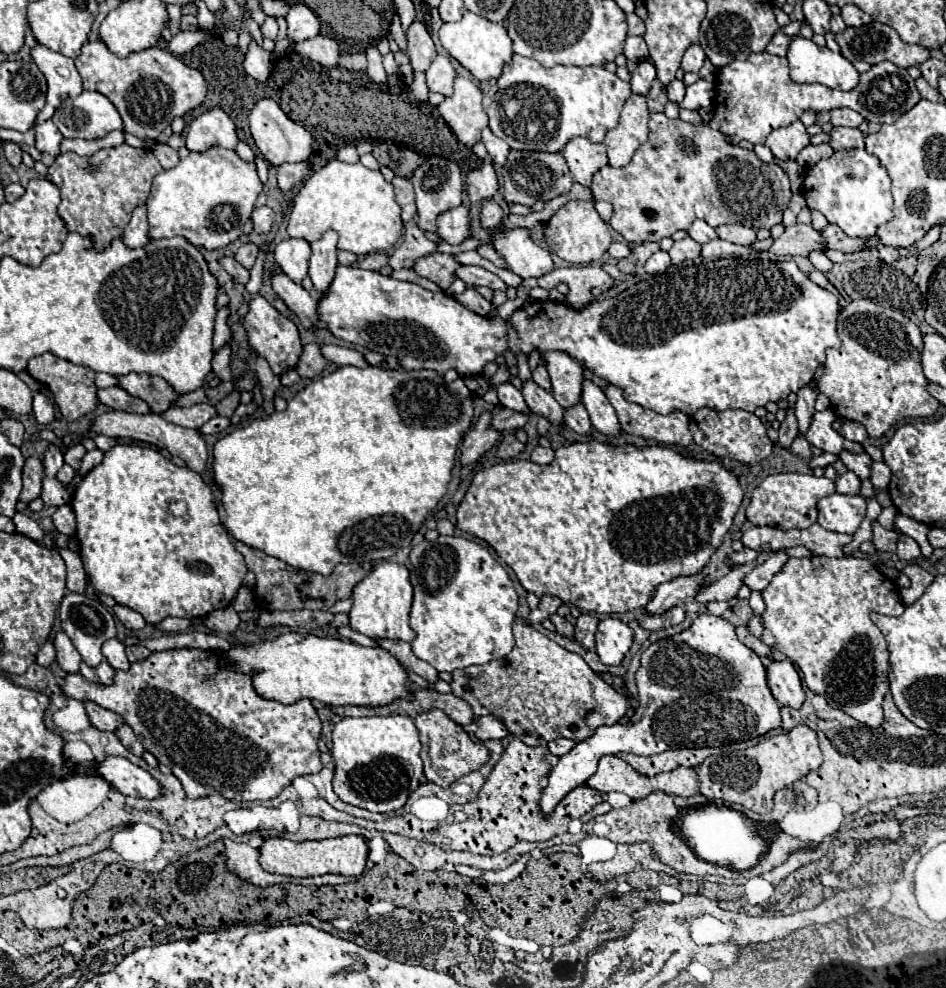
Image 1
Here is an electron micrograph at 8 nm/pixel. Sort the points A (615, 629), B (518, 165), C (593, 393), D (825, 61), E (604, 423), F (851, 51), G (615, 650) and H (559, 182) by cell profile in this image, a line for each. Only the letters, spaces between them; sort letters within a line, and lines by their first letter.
A G
B H
C E
D
F

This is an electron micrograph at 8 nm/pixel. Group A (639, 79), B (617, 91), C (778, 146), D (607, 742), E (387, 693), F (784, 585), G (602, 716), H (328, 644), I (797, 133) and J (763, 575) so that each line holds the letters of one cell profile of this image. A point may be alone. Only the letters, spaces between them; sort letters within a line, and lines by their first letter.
A
B
C I
D
E H
F
G
J

